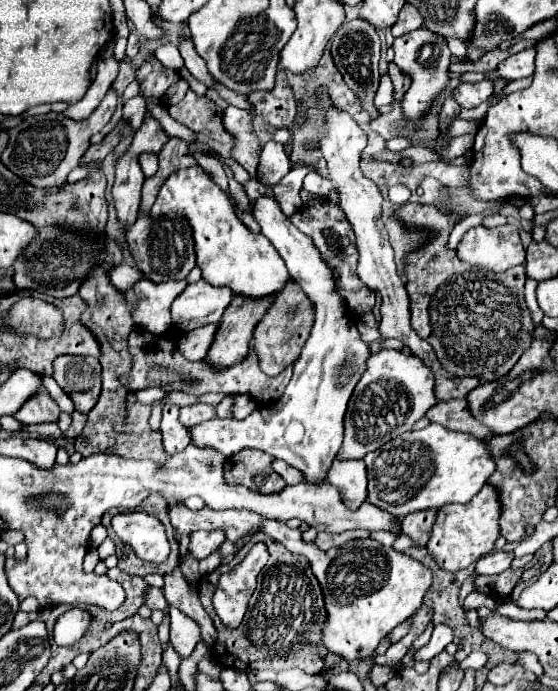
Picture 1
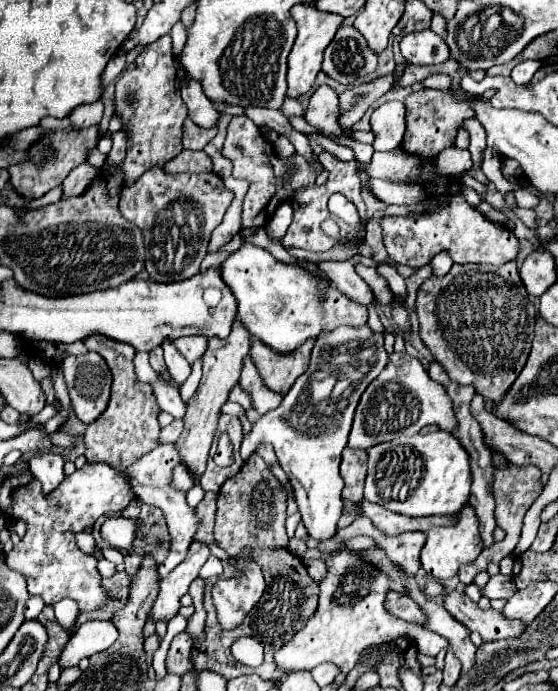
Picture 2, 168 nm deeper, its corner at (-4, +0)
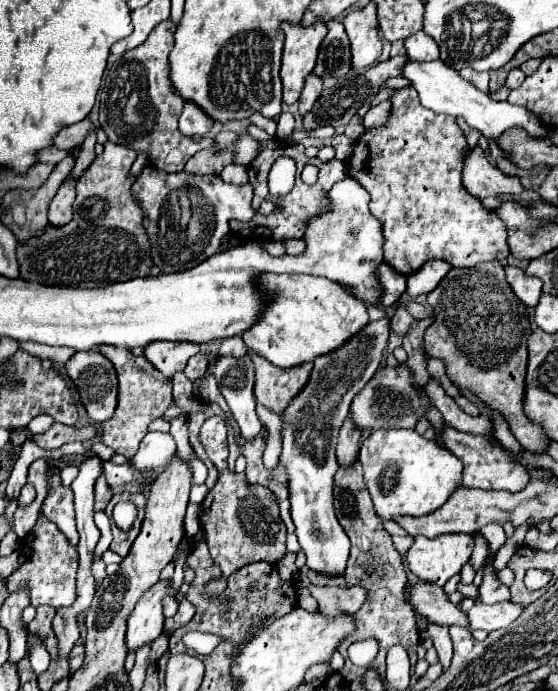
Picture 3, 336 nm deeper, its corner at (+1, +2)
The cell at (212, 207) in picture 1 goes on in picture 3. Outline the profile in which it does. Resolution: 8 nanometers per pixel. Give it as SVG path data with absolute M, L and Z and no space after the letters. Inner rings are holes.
M276 275L276 277L260 277L260 287L268 293L270 303L264 317L244 333L244 343L256 355L268 359L272 365L280 369L290 369L314 361L320 355L328 355L340 349L346 341L350 341L356 333L360 333L368 325L366 305L348 295L340 285L324 279L324 277L308 277L308 275Z

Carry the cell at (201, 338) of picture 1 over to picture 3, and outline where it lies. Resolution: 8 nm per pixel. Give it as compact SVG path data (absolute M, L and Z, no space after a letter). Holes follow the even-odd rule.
M154 341L144 347L144 357L158 369L162 371L164 377L172 377L178 371L184 371L186 361L200 351L200 345L192 343L172 343L172 341Z

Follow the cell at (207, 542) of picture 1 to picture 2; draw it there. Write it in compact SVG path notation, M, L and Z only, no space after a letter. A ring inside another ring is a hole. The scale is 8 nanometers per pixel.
M193 541L187 557L165 577L161 579L161 591L153 605L151 617L169 621L179 611L179 599L189 591L189 583L199 575L199 569L205 565L207 557L211 555L207 543Z

